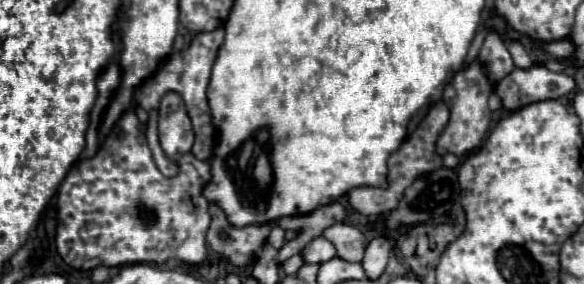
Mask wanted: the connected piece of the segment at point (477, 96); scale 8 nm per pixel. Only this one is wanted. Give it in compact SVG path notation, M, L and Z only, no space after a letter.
M473 61L467 69L461 69L455 73L453 81L443 91L443 101L449 105L451 117L447 127L437 139L437 155L443 157L445 153L453 153L457 157L463 157L481 145L491 121L491 111L487 107L491 89L493 89L493 83L489 83L489 79L483 75L479 61Z

